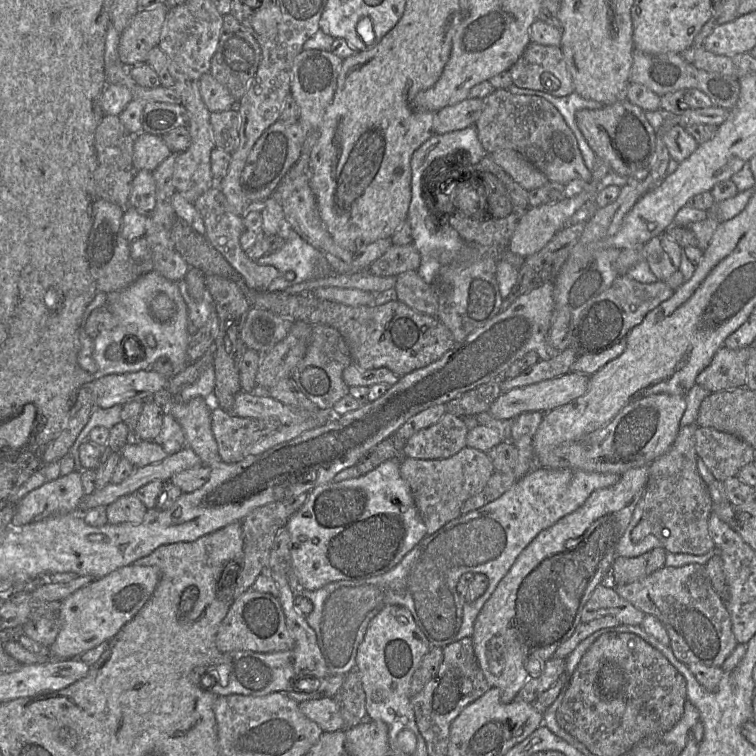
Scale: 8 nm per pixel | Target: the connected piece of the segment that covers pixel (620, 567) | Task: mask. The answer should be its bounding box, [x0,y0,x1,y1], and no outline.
[611,547,667,585]

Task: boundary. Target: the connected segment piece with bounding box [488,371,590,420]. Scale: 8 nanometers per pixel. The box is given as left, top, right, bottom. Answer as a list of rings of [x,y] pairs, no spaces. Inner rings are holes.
[[[569,371],[555,378],[543,380],[523,387],[502,392],[488,409],[489,414],[499,420],[513,420],[524,412],[549,412],[555,408],[572,402],[585,394],[590,376]]]

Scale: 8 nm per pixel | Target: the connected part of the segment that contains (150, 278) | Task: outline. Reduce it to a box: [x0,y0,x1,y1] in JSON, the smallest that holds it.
[92,271,193,375]

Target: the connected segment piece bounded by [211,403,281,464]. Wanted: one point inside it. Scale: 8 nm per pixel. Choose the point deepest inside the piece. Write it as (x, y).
(234, 435)

